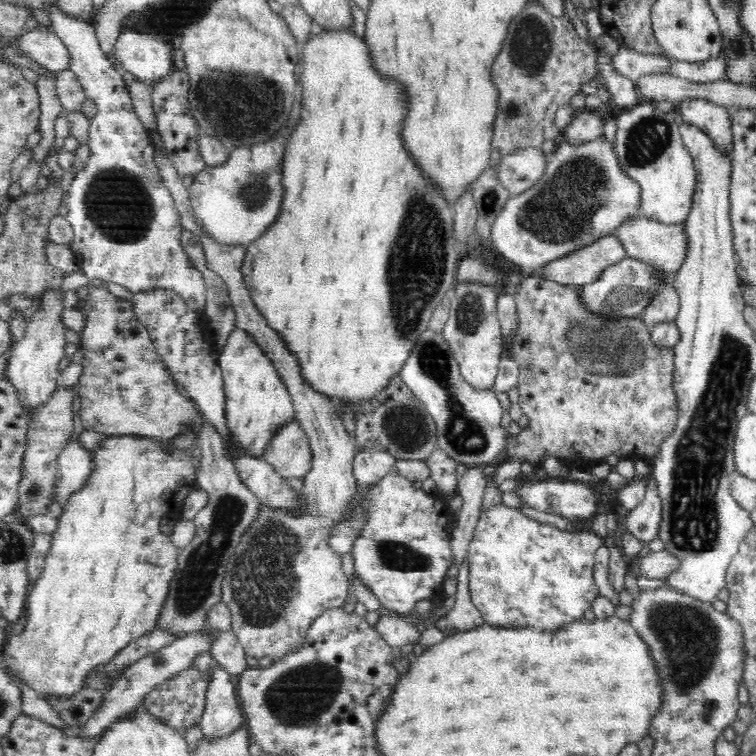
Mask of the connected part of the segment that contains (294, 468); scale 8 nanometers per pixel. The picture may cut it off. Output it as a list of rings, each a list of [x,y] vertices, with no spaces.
[[[293,419],[280,426],[262,457],[284,479],[305,478],[311,471],[312,453],[301,424]]]

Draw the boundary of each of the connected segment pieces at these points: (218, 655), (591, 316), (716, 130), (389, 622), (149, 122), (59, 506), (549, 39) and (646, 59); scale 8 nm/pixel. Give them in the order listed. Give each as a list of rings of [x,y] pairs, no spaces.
[[[222,631],[211,646],[211,657],[232,675],[241,675],[249,668],[246,663],[245,648],[237,640],[235,633]]]
[[[525,275],[519,283],[514,294],[516,301],[516,313],[518,313],[518,326],[514,328],[507,344],[507,355],[519,364],[519,379],[516,388],[519,392],[519,406],[522,414],[528,416],[530,424],[524,432],[518,436],[507,439],[506,456],[512,456],[512,460],[524,460],[524,465],[541,464],[542,456],[552,454],[558,456],[570,464],[579,466],[590,466],[598,460],[606,458],[608,454],[618,456],[654,456],[658,454],[660,446],[674,430],[676,426],[676,395],[674,387],[674,353],[672,347],[657,345],[649,333],[649,328],[644,324],[640,316],[610,318],[608,315],[592,313],[584,306],[582,290],[580,286],[565,286],[560,282],[550,282],[546,278],[537,278],[534,275]]]
[[[686,98],[678,105],[678,119],[686,126],[701,128],[716,144],[717,149],[731,155],[733,131],[730,111],[707,98]]]
[[[386,608],[382,610],[382,616],[375,625],[375,629],[395,651],[406,644],[419,643],[421,633],[407,619],[389,612]]]
[[[126,70],[122,72],[122,77],[131,96],[137,117],[147,130],[156,130],[156,117],[154,116],[152,106],[151,88],[146,83],[137,81]]]
[[[78,436],[76,440],[70,440],[64,450],[60,451],[56,461],[59,464],[56,498],[54,506],[48,510],[48,516],[59,519],[70,496],[79,491],[89,478],[93,454],[81,445]]]
[[[537,1],[530,2],[512,20],[507,34],[500,54],[496,55],[491,67],[491,80],[499,94],[491,146],[503,155],[526,148],[542,148],[548,140],[557,143],[562,139],[563,130],[555,126],[556,111],[561,106],[570,104],[572,96],[580,93],[580,88],[592,82],[599,74],[596,46],[580,38],[568,16],[558,18],[550,15]]]
[[[624,45],[613,56],[614,69],[626,78],[636,82],[648,74],[669,74],[672,72],[672,59],[666,54],[657,56],[650,53],[637,53]]]

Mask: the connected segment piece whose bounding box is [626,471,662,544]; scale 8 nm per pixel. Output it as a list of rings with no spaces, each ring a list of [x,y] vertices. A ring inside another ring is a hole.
[[[647,472],[645,480],[645,498],[643,502],[630,511],[626,518],[626,531],[632,533],[642,543],[647,544],[654,538],[659,538],[662,506],[657,495],[657,482],[651,472]]]

